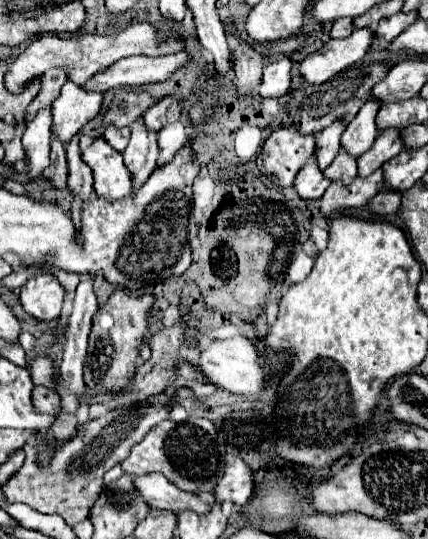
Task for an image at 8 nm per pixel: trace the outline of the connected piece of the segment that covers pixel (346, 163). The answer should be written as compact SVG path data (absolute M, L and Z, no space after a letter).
M341 150L335 156L335 160L327 166L327 170L323 170L323 176L329 178L331 182L343 182L343 184L351 182L357 176L357 158Z

